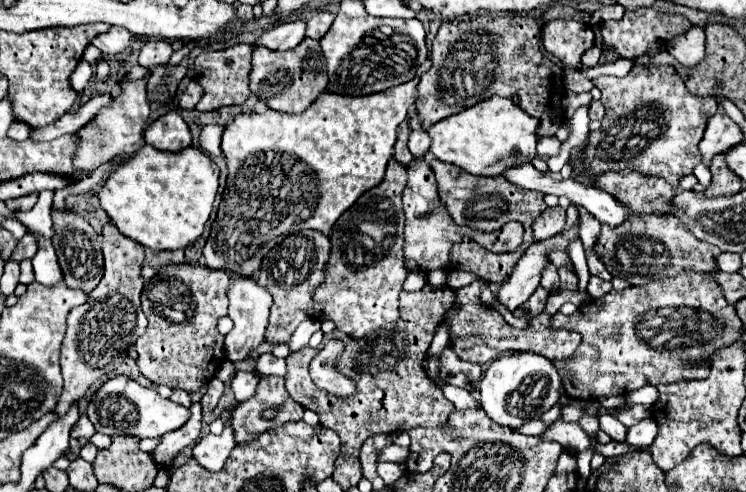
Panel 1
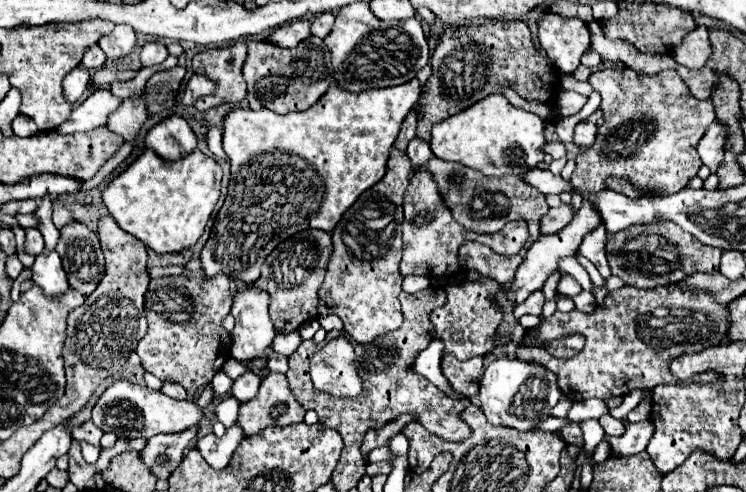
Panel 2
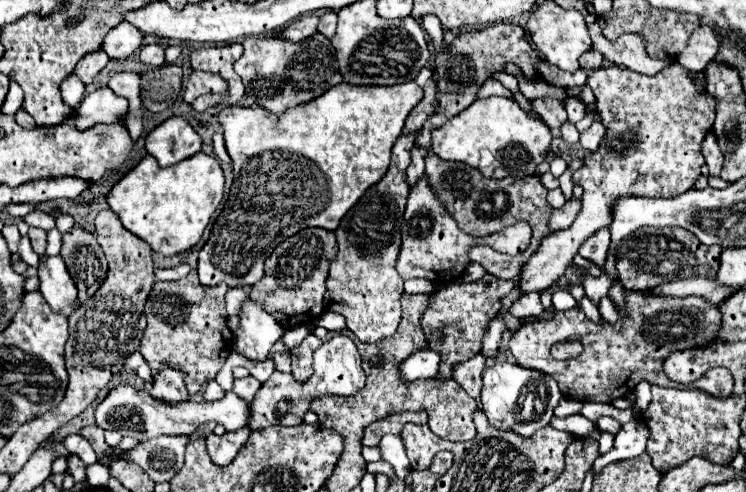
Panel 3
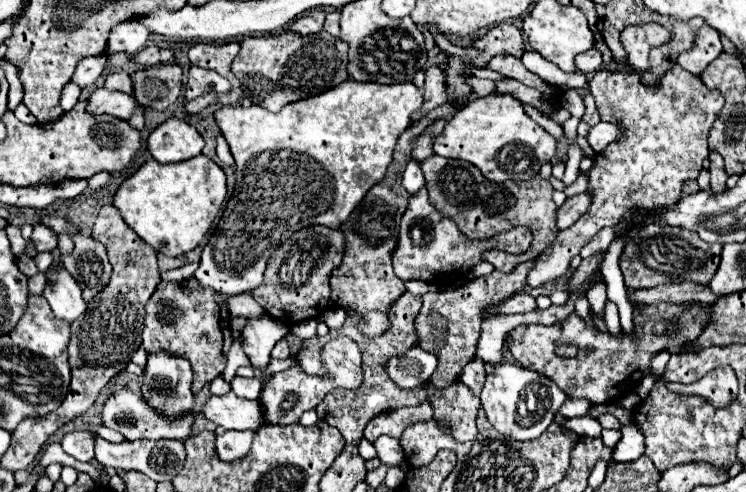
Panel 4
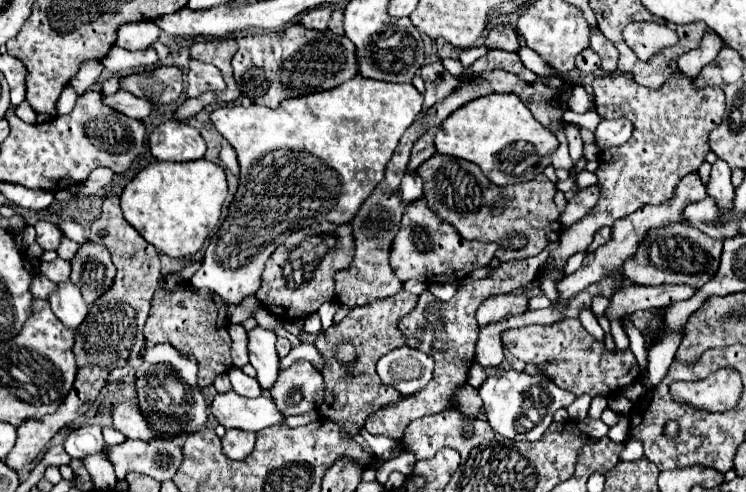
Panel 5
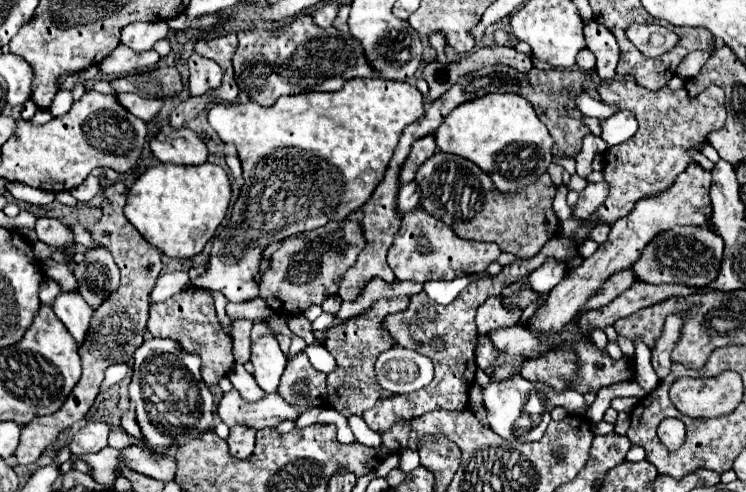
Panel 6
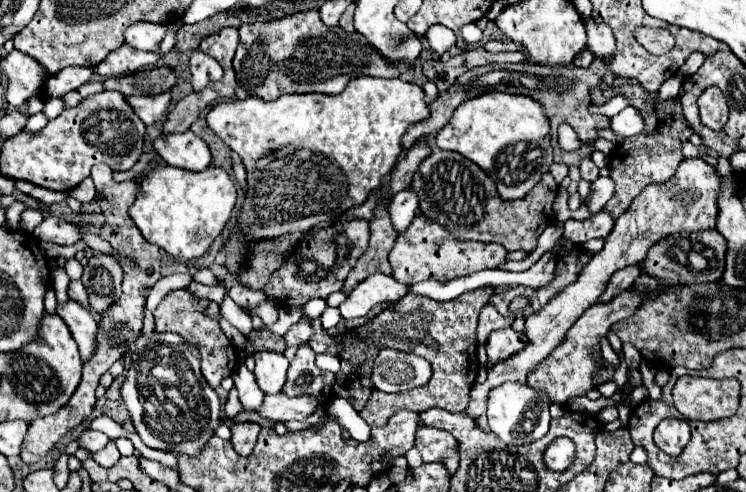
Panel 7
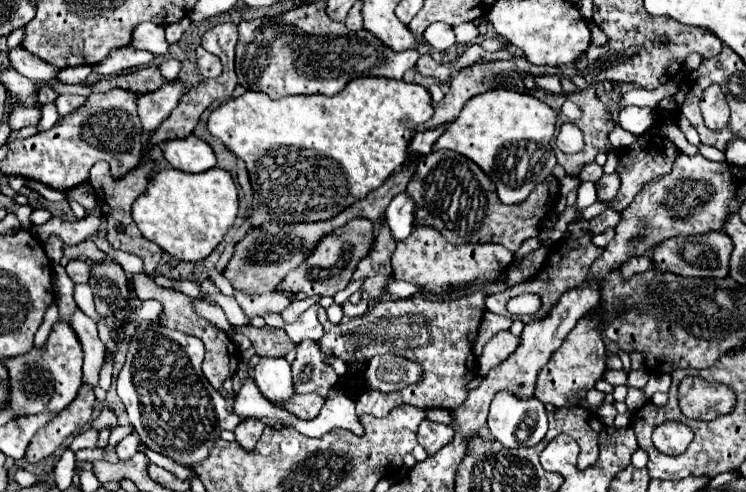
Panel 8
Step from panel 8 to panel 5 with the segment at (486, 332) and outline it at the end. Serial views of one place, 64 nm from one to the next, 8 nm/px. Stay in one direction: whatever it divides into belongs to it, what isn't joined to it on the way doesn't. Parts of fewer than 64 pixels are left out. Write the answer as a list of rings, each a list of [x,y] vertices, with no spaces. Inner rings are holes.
[[[498,294],[484,300],[476,312],[478,326],[488,326],[504,320],[506,316],[518,316],[526,312],[528,296],[526,294]]]

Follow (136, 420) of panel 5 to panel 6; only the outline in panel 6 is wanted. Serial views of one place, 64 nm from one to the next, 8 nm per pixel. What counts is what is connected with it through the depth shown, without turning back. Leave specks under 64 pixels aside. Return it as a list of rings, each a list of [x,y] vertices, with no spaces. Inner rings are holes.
[[[132,410],[122,416],[122,428],[124,428],[128,434],[132,434],[132,436],[142,438],[142,436],[140,436],[140,428],[138,428],[138,424],[136,424],[136,416],[134,416]]]

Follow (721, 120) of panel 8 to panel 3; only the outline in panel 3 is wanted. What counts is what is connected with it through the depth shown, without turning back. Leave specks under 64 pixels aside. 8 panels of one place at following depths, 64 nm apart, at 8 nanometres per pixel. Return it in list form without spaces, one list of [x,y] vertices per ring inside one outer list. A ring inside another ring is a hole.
[[[674,62],[656,76],[644,76],[620,66],[602,66],[588,76],[588,86],[594,90],[608,138],[596,152],[586,154],[584,168],[574,172],[574,184],[584,188],[578,218],[570,228],[548,236],[542,248],[524,264],[520,272],[520,290],[524,294],[540,292],[564,276],[582,242],[612,224],[612,206],[618,198],[676,198],[694,186],[704,164],[700,146],[714,124],[718,100],[700,90],[684,66]]]

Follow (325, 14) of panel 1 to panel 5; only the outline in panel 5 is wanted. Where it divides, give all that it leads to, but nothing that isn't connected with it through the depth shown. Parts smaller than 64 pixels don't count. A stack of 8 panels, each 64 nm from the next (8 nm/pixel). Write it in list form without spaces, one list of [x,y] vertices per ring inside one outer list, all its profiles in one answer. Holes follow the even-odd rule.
[[[334,8],[328,28],[330,28],[332,32],[336,32],[336,34],[344,34],[344,20],[342,20],[342,18],[344,18],[344,10],[340,10],[340,8]]]

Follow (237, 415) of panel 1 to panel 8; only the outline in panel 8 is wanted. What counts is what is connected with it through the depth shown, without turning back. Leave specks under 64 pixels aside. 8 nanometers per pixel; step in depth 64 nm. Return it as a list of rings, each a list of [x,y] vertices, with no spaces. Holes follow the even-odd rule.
[[[302,340],[296,346],[296,360],[292,362],[292,376],[298,394],[316,392],[326,396],[328,390],[336,384],[338,376],[328,364],[330,354],[320,350],[316,340]]]

